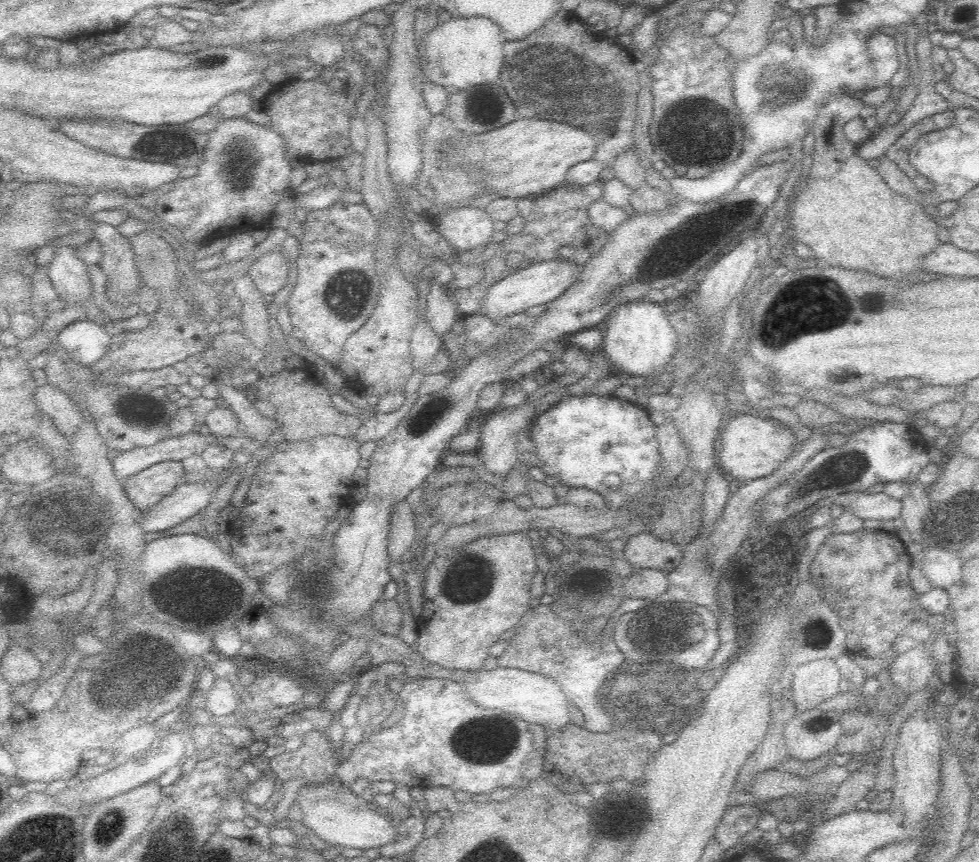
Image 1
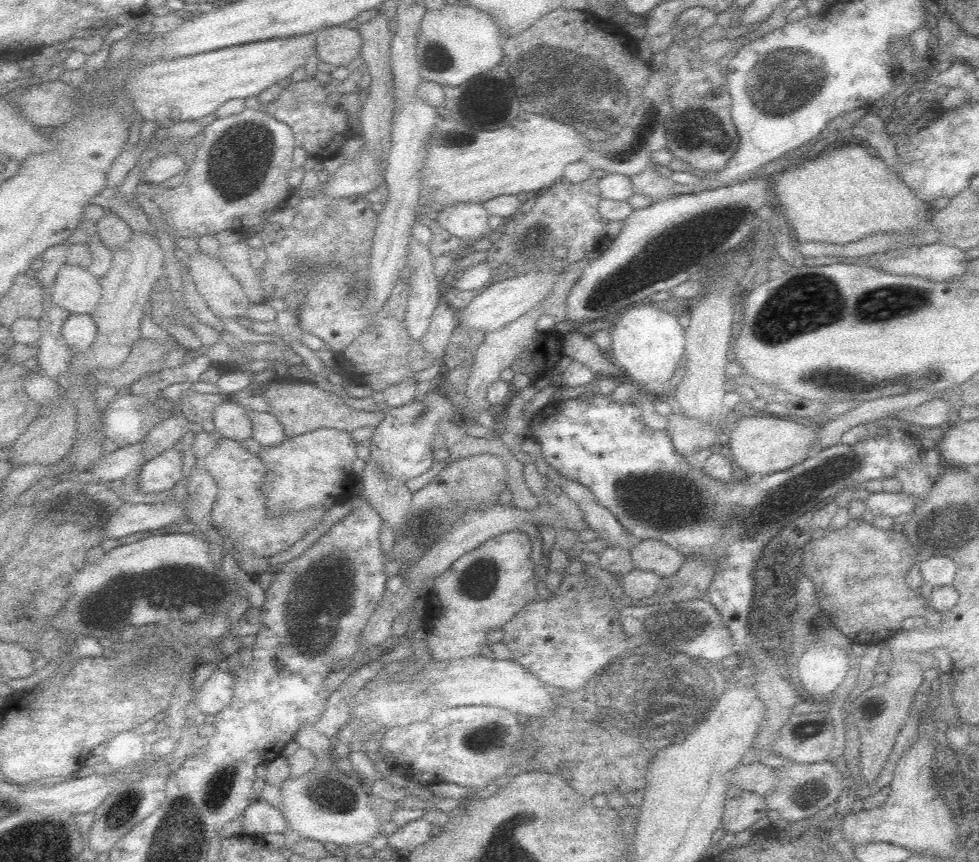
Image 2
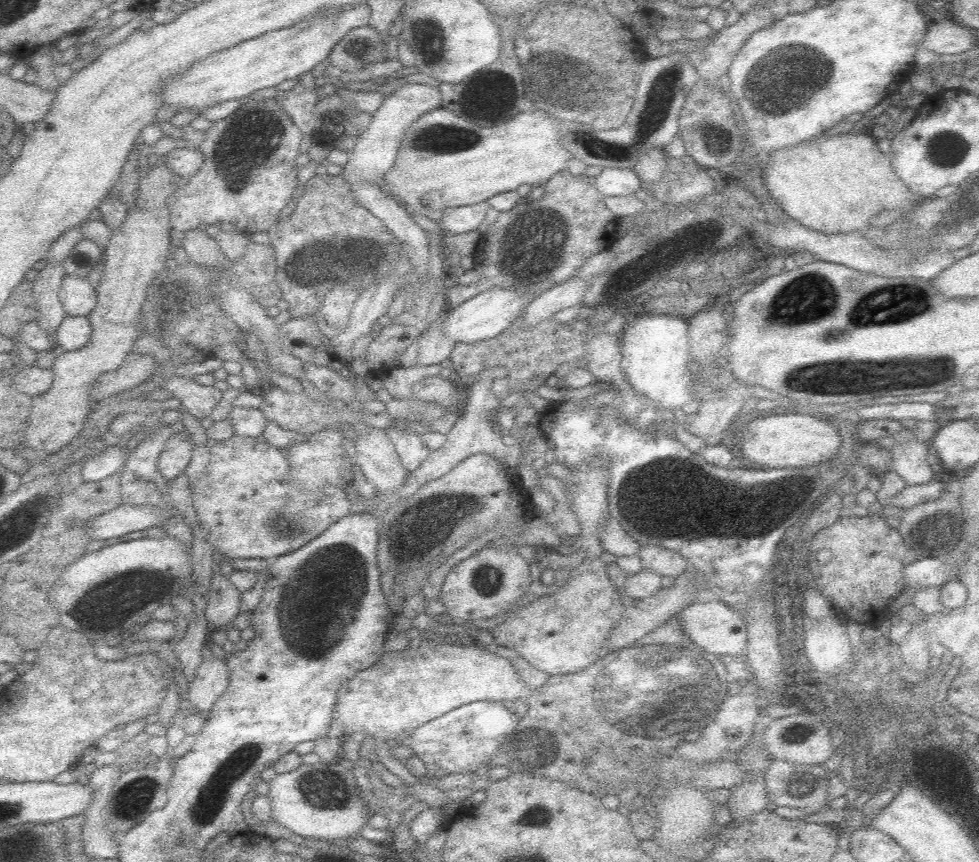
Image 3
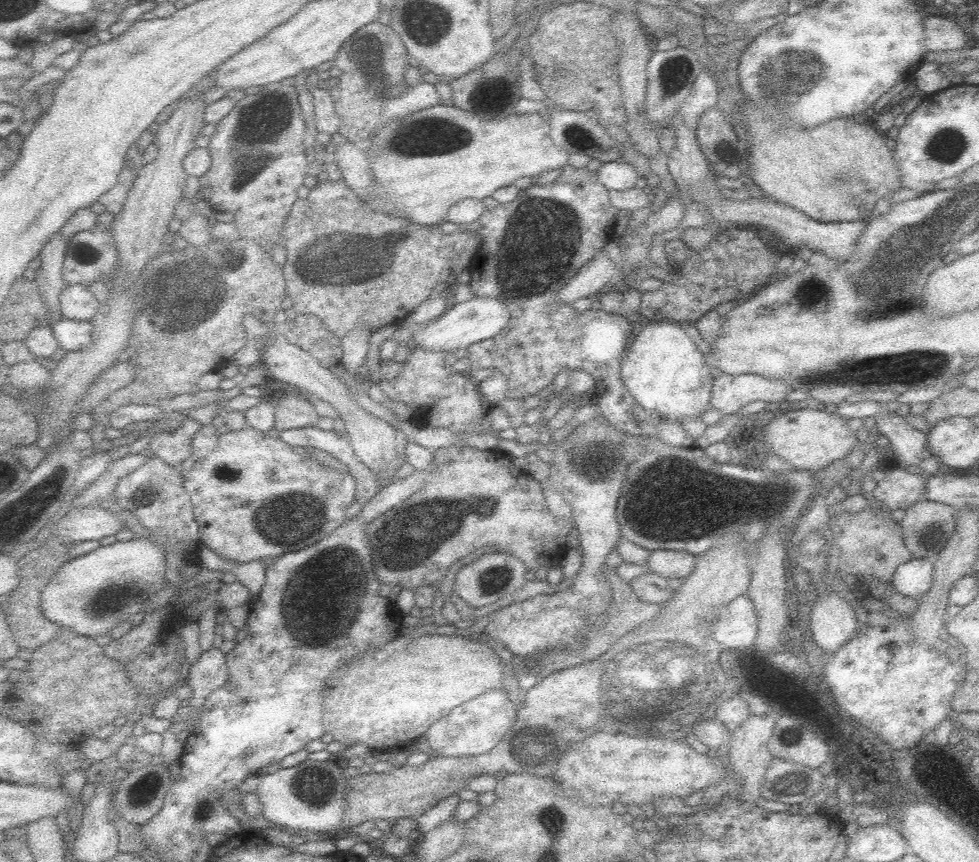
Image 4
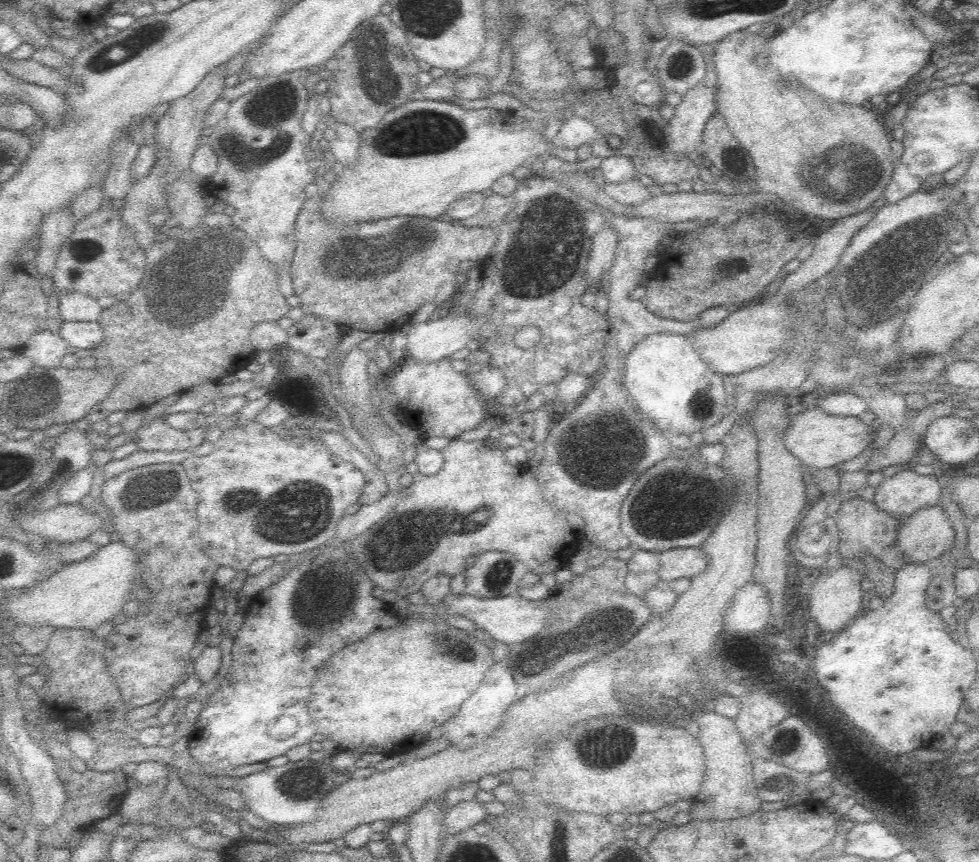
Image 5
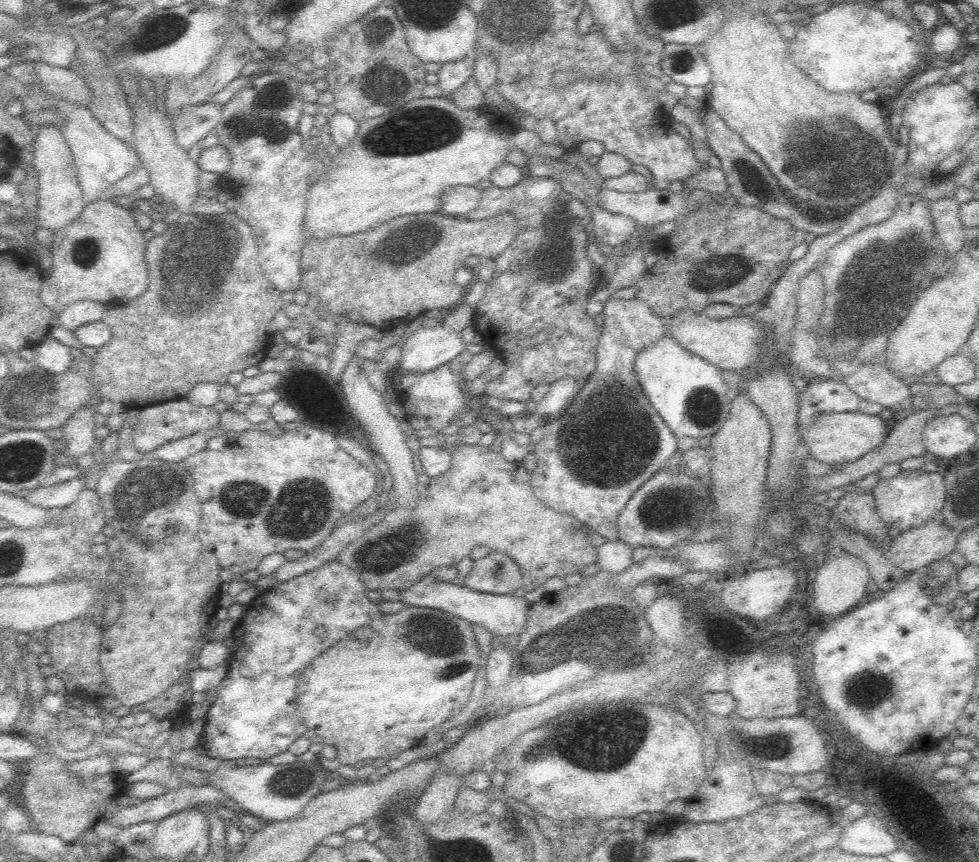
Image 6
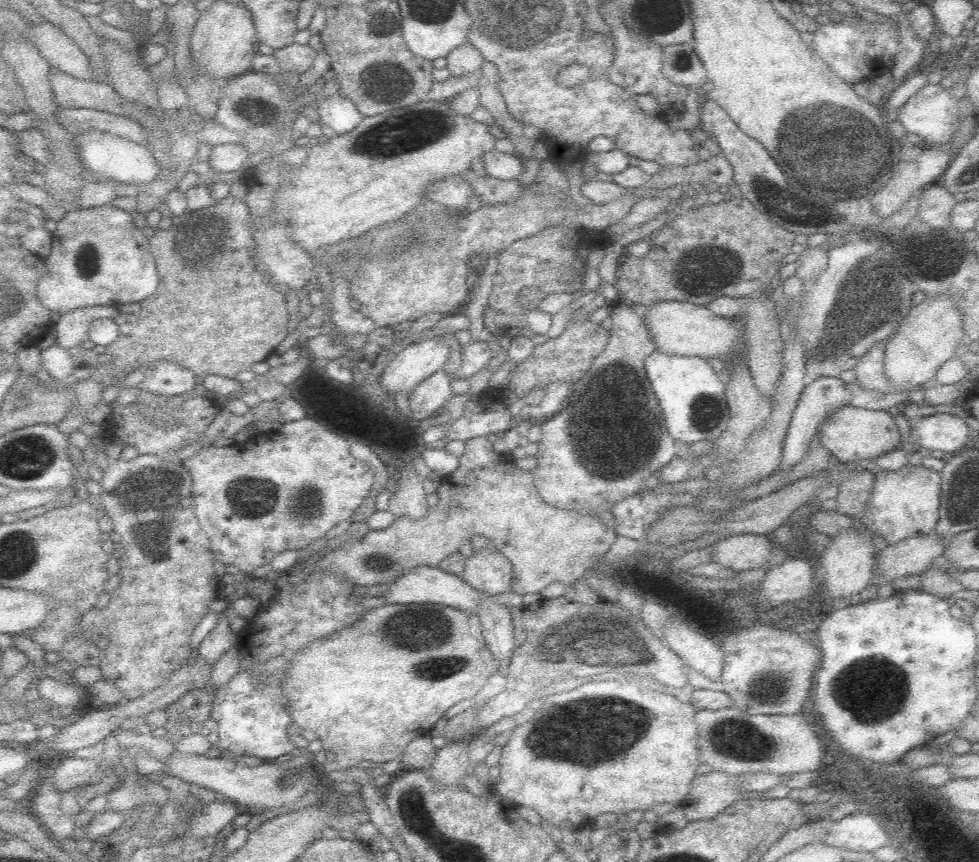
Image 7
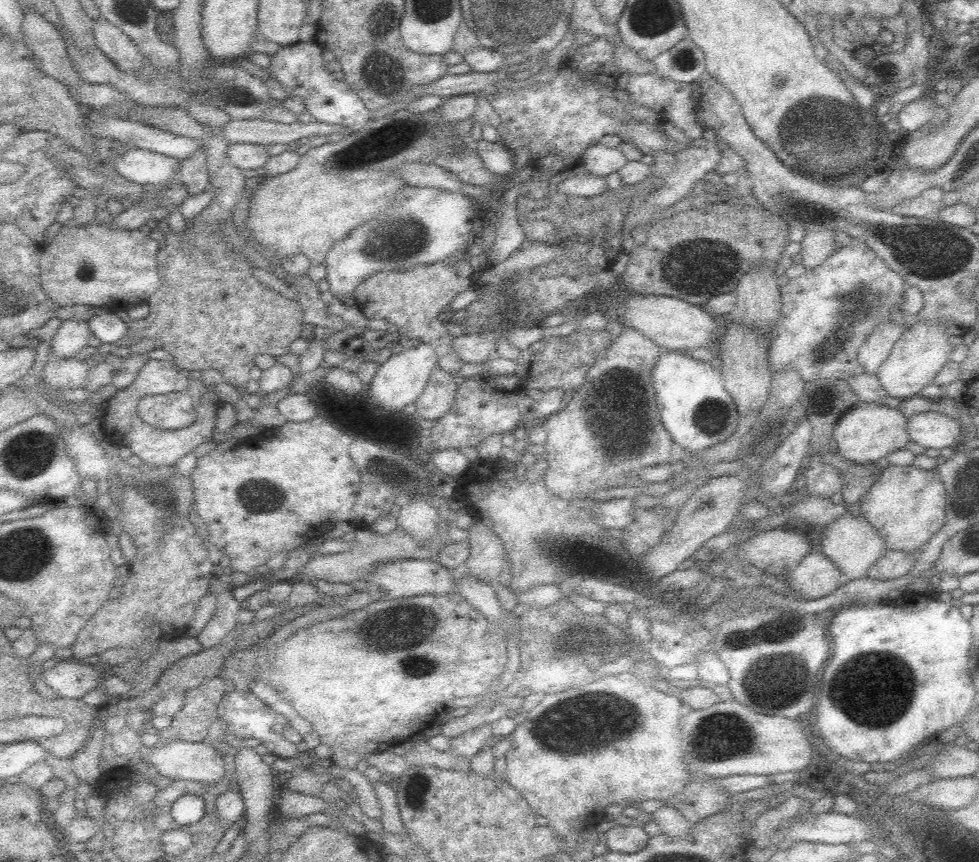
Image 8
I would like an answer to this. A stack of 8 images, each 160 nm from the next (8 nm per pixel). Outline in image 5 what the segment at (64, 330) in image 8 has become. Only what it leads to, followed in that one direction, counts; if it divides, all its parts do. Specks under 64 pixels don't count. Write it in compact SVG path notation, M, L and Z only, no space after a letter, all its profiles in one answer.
M78 292L62 294L59 306L59 314L62 314L62 316L59 316L58 321L98 321L103 312L97 298L87 294L78 294Z

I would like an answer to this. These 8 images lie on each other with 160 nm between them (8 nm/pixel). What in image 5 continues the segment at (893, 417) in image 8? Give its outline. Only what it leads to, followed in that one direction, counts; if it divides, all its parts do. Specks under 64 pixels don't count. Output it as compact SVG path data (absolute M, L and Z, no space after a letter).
M812 408L812 410L806 410L804 414L796 414L796 418L786 426L786 430L784 430L784 447L802 462L805 470L809 467L818 470L841 467L844 462L856 458L865 448L871 446L873 429L872 425L866 425L861 418L853 416L838 418L836 415L822 412L822 408Z

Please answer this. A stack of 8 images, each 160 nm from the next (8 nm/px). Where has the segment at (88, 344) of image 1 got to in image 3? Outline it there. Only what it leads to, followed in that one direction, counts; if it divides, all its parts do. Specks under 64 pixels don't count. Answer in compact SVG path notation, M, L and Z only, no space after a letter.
M68 316L56 331L57 344L60 350L69 353L86 346L90 342L91 332L90 322L86 316Z

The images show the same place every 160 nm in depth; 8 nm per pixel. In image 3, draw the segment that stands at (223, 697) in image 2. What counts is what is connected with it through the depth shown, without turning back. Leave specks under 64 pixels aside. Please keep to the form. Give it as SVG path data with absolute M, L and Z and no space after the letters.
M204 658L188 684L186 700L198 710L210 710L216 699L228 688L228 668L225 659Z

